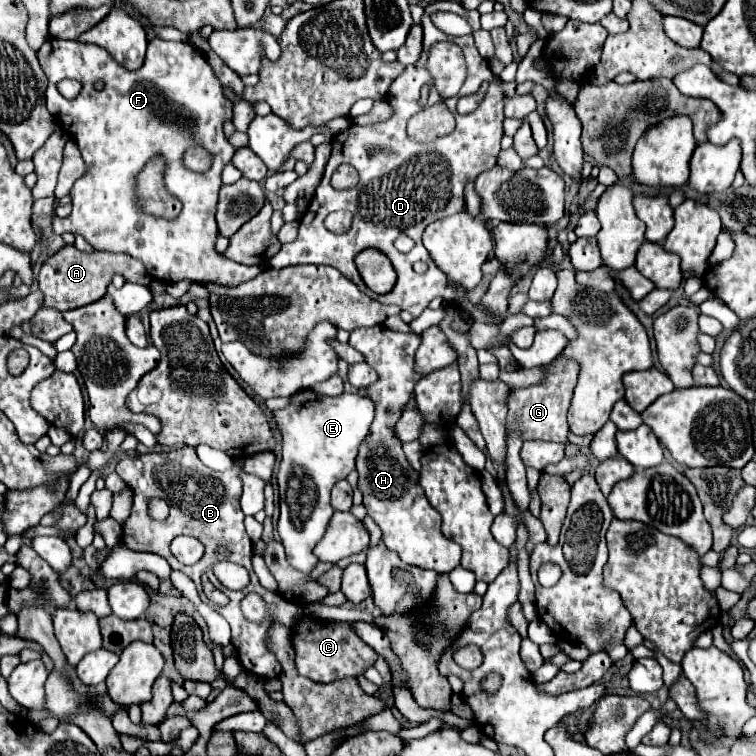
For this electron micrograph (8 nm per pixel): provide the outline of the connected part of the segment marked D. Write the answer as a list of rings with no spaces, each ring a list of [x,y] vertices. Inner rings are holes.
[[[435,1],[435,3],[425,7],[425,15],[423,15],[423,33],[425,33],[423,53],[427,53],[429,47],[433,47],[439,41],[449,41],[449,43],[459,45],[463,49],[463,55],[465,55],[467,79],[465,79],[461,91],[449,99],[449,111],[457,119],[455,131],[451,135],[437,137],[429,145],[409,141],[407,121],[411,115],[415,115],[417,111],[421,111],[427,105],[427,103],[421,103],[419,91],[421,91],[423,83],[433,83],[433,77],[425,69],[427,55],[421,55],[421,59],[415,65],[409,65],[393,81],[393,85],[389,89],[387,99],[395,107],[395,115],[389,121],[377,123],[377,125],[367,125],[367,127],[351,125],[351,129],[347,129],[347,133],[339,133],[339,137],[333,137],[333,141],[331,141],[333,151],[331,151],[331,157],[327,161],[325,175],[315,191],[315,197],[311,199],[307,211],[303,213],[303,217],[299,221],[301,225],[299,225],[297,239],[293,243],[285,243],[281,247],[281,251],[275,257],[271,257],[269,263],[271,263],[271,267],[277,267],[277,269],[283,269],[289,265],[303,265],[303,263],[329,265],[329,267],[339,269],[363,293],[367,293],[371,299],[379,301],[381,305],[397,305],[401,309],[407,309],[413,315],[419,315],[419,313],[423,313],[423,309],[427,309],[427,305],[435,297],[441,297],[447,303],[455,303],[455,307],[459,311],[463,311],[467,317],[471,317],[471,321],[499,325],[501,323],[499,317],[495,317],[491,311],[483,309],[481,303],[471,303],[469,297],[463,295],[459,287],[455,287],[451,281],[447,281],[447,277],[439,271],[435,261],[431,261],[431,255],[427,255],[427,249],[421,245],[421,233],[431,221],[437,221],[445,215],[453,215],[453,213],[463,211],[463,207],[465,207],[465,201],[463,201],[465,183],[475,179],[479,173],[491,169],[497,163],[497,153],[501,151],[499,143],[503,137],[503,119],[505,119],[505,115],[503,115],[503,103],[505,103],[503,81],[491,73],[489,63],[479,55],[475,41],[473,41],[473,35],[467,35],[467,37],[447,35],[431,21],[431,15],[437,11],[451,11],[451,13],[461,15],[473,27],[473,31],[481,29],[479,11],[463,9],[463,5],[459,1]],[[483,81],[489,81],[489,89],[487,89],[487,95],[485,95],[481,107],[465,117],[459,115],[455,111],[457,99],[461,95],[475,93]],[[367,145],[373,145],[377,149],[377,155],[367,157],[365,155]],[[341,163],[349,163],[357,169],[357,173],[359,173],[357,187],[343,189],[343,191],[331,187],[331,175],[337,169],[337,165],[341,165]],[[361,191],[363,191],[363,209],[361,209]],[[447,201],[449,201],[449,209],[447,209]],[[339,209],[353,213],[351,229],[343,235],[335,235],[335,233],[327,231],[323,225],[323,219],[331,211],[339,211]],[[399,233],[407,233],[415,241],[415,247],[411,249],[411,253],[403,255],[393,247],[393,241],[399,237]],[[369,247],[375,247],[381,253],[385,253],[397,271],[397,283],[395,283],[393,291],[387,295],[377,295],[377,293],[369,291],[363,285],[363,279],[359,277],[359,271],[355,267],[355,257],[363,249],[369,249]],[[415,261],[427,263],[429,269],[425,275],[419,275],[413,271],[411,263],[415,263]]]

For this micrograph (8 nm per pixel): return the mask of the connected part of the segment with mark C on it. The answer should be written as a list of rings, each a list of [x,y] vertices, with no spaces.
[[[303,613],[297,625],[293,627],[291,641],[297,653],[295,655],[297,673],[303,677],[309,677],[311,681],[319,681],[319,683],[329,683],[341,677],[363,675],[377,659],[377,653],[365,641],[361,641],[355,633],[351,633],[347,623],[333,621],[331,625],[327,625],[327,621],[319,621],[307,613]]]

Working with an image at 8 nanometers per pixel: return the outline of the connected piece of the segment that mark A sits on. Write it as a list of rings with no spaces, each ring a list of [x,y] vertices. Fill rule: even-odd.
[[[65,245],[57,253],[45,259],[37,275],[37,285],[39,285],[39,291],[43,293],[43,307],[69,311],[69,309],[95,303],[107,293],[107,287],[113,275],[117,273],[123,275],[125,281],[131,281],[131,283],[139,283],[139,285],[151,283],[151,277],[145,271],[145,265],[127,253],[107,253],[107,251],[97,251],[97,249],[87,253],[87,251],[79,251],[73,245]]]

